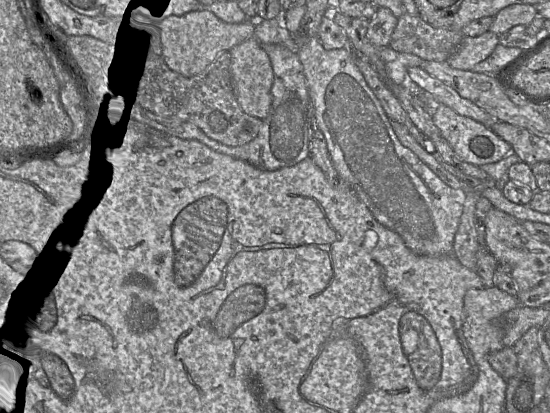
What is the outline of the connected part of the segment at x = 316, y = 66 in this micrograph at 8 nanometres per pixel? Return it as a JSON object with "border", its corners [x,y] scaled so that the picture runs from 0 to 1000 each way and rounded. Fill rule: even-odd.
{"border":[[[464,44],[462,87],[475,107],[507,107],[531,126],[540,126],[569,245],[576,305],[591,332],[605,402],[616,431],[644,460],[680,528],[725,567],[736,593],[756,615],[775,620],[822,615],[847,467],[840,458],[825,458],[809,446],[755,370],[729,349],[715,315],[711,291],[647,155],[647,138],[653,131],[638,111],[591,121],[578,90],[540,109],[536,87],[505,44],[491,48]]]}

